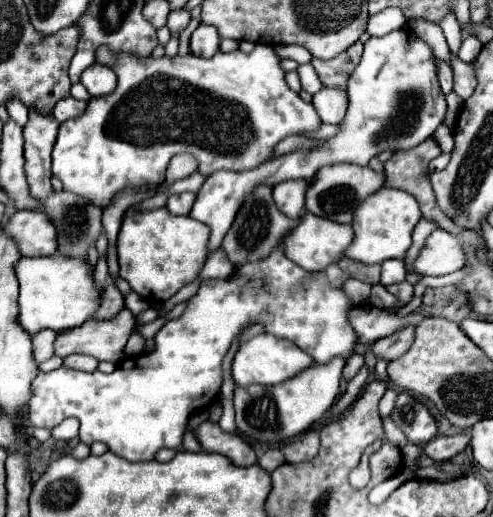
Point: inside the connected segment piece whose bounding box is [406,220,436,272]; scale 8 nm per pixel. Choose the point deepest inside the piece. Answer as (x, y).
(424, 227)

